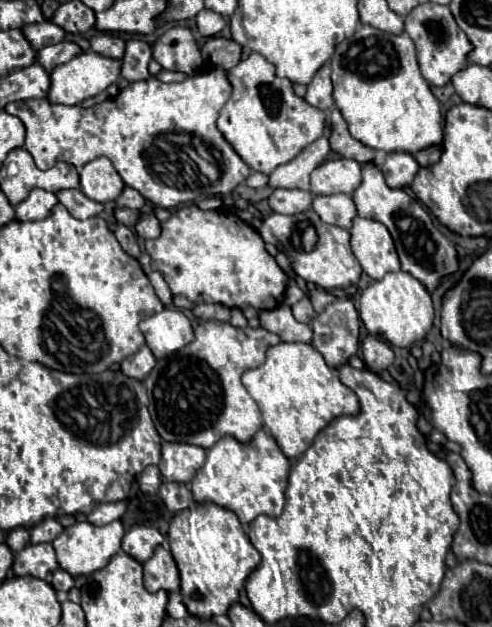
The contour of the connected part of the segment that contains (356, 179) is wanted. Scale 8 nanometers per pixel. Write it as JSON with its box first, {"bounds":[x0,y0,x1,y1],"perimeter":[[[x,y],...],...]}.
{"bounds":[310,158,362,194],"perimeter":[[[348,158],[328,160],[312,172],[310,182],[312,194],[352,194],[362,182],[360,164]]]}

